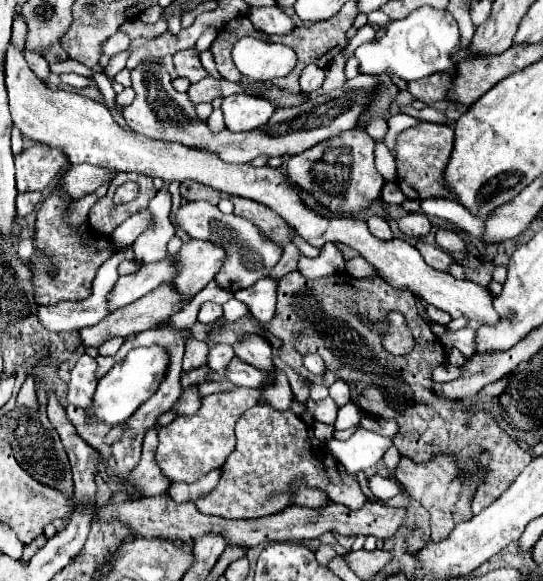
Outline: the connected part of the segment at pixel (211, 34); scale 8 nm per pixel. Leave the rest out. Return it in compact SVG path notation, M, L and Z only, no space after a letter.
M209 28L199 40L197 40L197 44L195 44L195 50L197 52L205 52L205 50L209 50L209 46L211 46L211 42L217 38L217 30L215 28Z

